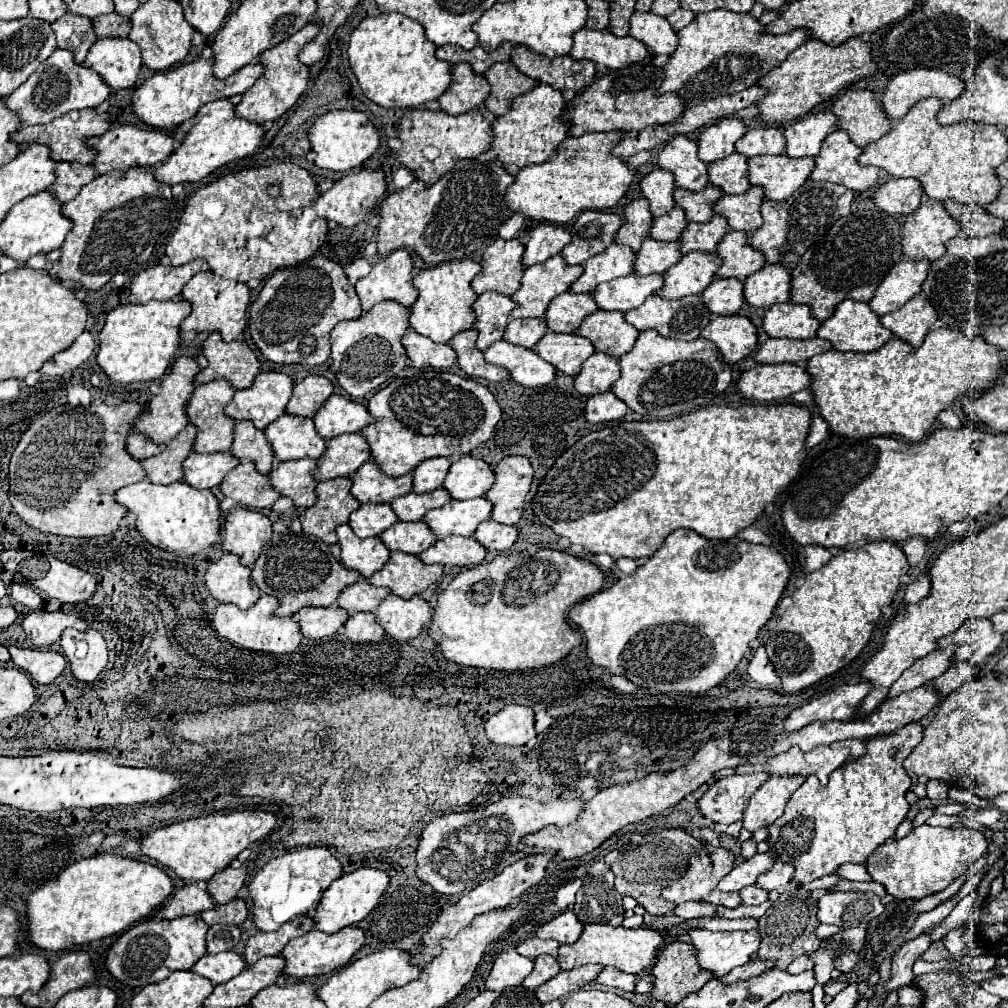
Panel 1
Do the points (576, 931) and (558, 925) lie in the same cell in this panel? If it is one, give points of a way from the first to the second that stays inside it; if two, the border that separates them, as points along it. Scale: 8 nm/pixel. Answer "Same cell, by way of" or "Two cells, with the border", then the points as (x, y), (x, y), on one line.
Same cell, by way of (567, 929)

